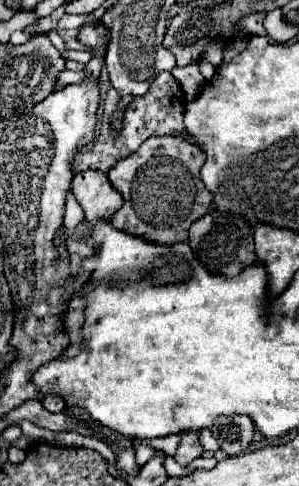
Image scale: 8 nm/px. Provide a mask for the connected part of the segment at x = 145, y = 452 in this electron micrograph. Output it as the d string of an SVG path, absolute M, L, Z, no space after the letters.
M140 445L141 447L138 447L135 452L136 456L136 463L141 468L143 467L152 456L156 454L163 454L163 452L160 452L159 450L153 449L149 446Z

